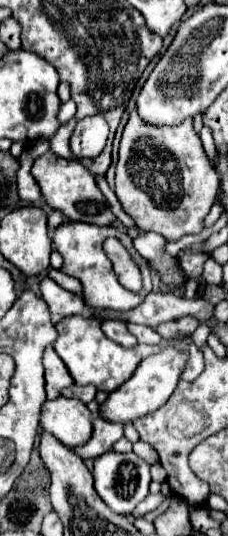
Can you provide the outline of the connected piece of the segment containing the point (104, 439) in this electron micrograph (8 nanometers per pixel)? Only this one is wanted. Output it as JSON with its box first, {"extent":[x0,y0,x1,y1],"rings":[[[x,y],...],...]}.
{"extent":[74,417,122,461],"rings":[[[102,417],[94,419],[94,433],[92,439],[82,445],[76,447],[74,451],[86,461],[86,459],[94,459],[106,451],[110,451],[114,447],[114,443],[122,437],[122,425],[116,425],[114,421],[104,421]]]}

